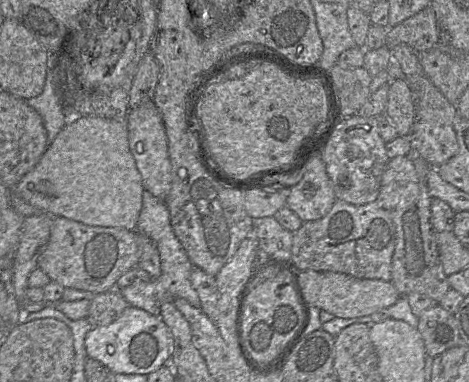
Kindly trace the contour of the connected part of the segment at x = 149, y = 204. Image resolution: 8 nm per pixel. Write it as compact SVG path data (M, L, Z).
M144 187L136 231L146 235L156 244L160 255L160 275L156 278L151 277L151 280L133 283L122 288L121 294L127 303L159 316L162 304L173 302L176 298L185 298L192 306L200 307L199 295L191 284L191 273L194 266L172 229L169 209L164 199L157 198Z

